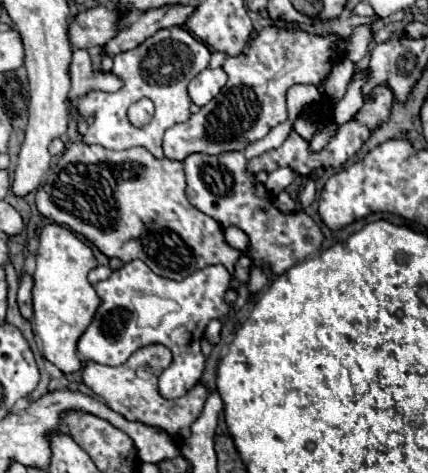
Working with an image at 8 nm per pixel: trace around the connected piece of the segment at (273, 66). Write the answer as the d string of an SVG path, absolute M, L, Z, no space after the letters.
M267 27L249 43L247 53L227 57L223 71L229 75L227 85L217 99L211 99L191 115L189 121L173 125L165 131L163 151L171 161L185 161L191 153L219 155L227 151L243 151L257 139L263 139L275 125L287 119L285 93L295 83L319 83L331 71L331 55L335 37L313 37L303 31L283 31Z

